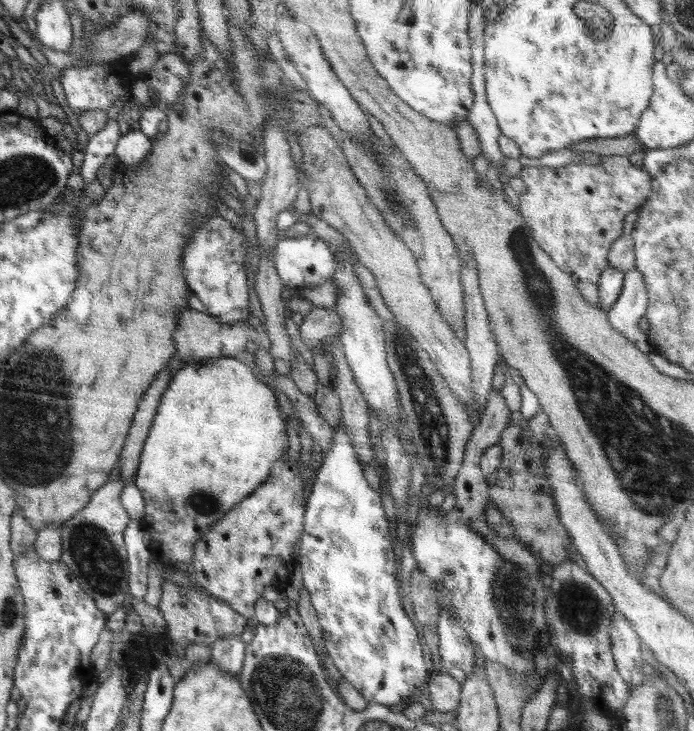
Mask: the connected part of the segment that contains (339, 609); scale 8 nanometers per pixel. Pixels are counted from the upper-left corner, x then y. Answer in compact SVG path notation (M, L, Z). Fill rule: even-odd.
M342 419L338 422L338 426L333 429L331 441L330 449L324 452L322 456L323 461L318 469L316 480L313 483L310 495L307 499L303 520L304 531L302 531L302 536L299 540L300 558L299 563L295 564L298 564L297 566L301 570L303 586L308 589L310 603L312 603L312 607L314 607L314 610L316 611L326 651L334 665L336 665L336 669L338 669L343 675L343 679L349 684L352 684L368 703L382 704L386 706L396 705L400 702L408 701L411 692L415 688L428 682L428 678L426 678L427 670L423 658L423 652L421 645L419 644L416 628L414 628L414 624L412 624L412 621L410 621L410 618L406 615L404 607L402 606L402 592L399 589L400 579L396 577L397 558L394 555L392 536L390 535L388 521L384 514L384 509L382 508L383 497L381 492L376 491L368 485L364 473L362 472L362 465L360 465L360 461L358 461L358 453L356 453L354 447L352 447L352 443L348 437L346 427L344 427L344 423L342 423Z

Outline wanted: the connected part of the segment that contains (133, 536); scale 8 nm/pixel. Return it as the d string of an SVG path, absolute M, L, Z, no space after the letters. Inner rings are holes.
M130 521L130 524L128 524L126 530L124 530L123 537L127 552L129 592L136 600L144 602L144 594L146 594L147 591L149 562L152 557L151 550L148 548L151 541L150 535L141 527L140 523Z

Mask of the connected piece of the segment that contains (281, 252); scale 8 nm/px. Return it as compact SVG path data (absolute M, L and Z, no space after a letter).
M310 234L276 241L272 247L272 260L284 286L292 291L316 288L324 281L333 280L338 265L334 250L324 240Z

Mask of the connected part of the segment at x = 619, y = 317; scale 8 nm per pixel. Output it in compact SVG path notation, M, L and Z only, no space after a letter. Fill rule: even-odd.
M632 268L624 273L621 294L616 303L607 310L607 317L612 328L624 334L636 348L644 354L650 354L652 347L647 339L647 333L638 327L640 318L645 316L648 294L644 287L644 280L638 268Z

